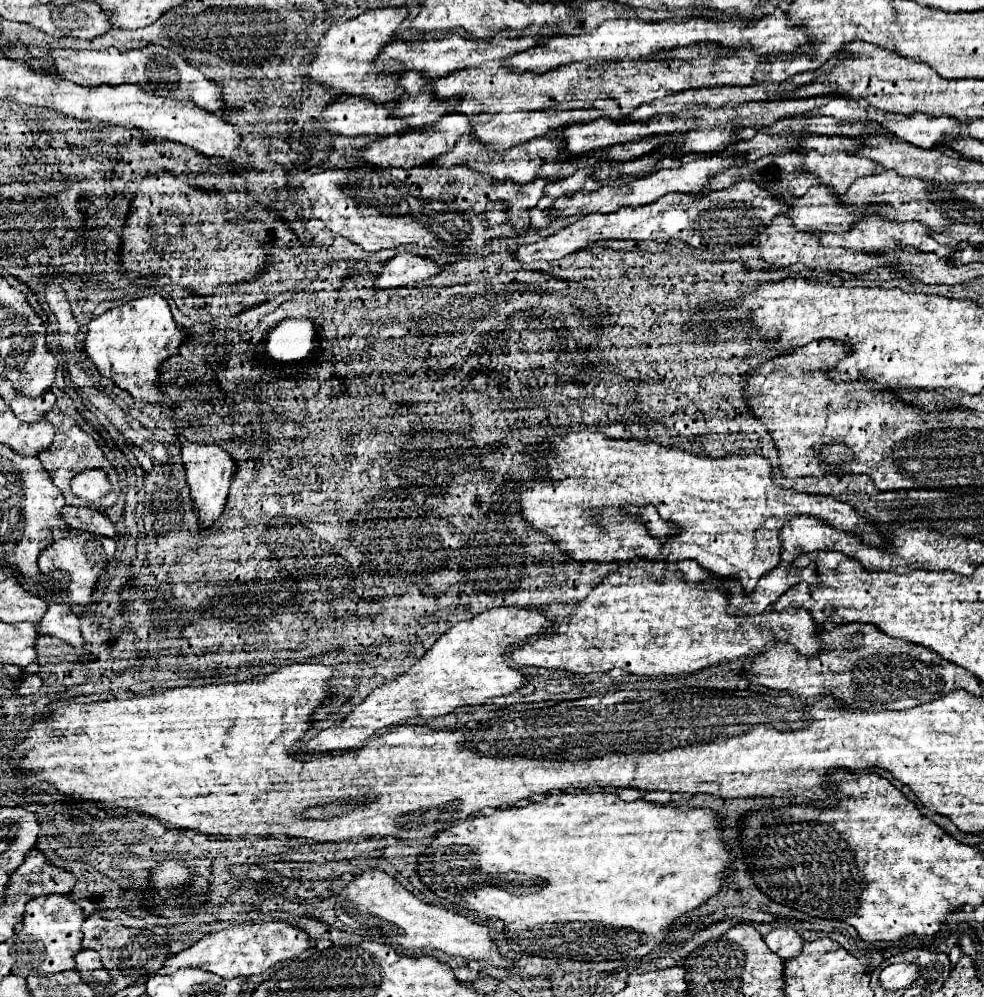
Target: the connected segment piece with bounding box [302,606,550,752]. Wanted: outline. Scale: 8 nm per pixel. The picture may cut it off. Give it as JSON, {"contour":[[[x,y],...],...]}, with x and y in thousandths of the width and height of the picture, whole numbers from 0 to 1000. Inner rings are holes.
{"contour":[[[528,608],[498,610],[480,622],[465,624],[451,634],[415,674],[378,692],[378,696],[359,710],[346,726],[327,732],[321,740],[311,744],[307,752],[327,754],[368,748],[384,732],[411,726],[417,720],[443,720],[457,716],[465,708],[492,706],[498,700],[522,696],[528,688],[533,688],[537,678],[514,666],[518,646],[526,646],[541,636],[555,634],[557,630],[559,622],[551,614]]]}

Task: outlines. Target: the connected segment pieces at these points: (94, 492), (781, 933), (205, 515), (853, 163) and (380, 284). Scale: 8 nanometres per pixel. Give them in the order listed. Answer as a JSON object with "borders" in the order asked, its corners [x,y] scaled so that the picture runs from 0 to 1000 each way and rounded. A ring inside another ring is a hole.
{"borders":[[[[87,471],[73,479],[72,491],[75,496],[87,504],[98,504],[110,497],[114,489],[112,489],[110,475],[106,471]]],[[[805,931],[785,933],[785,935],[780,935],[776,939],[776,943],[783,949],[783,953],[787,957],[791,957],[795,963],[809,961],[815,955],[815,949],[817,949],[817,941],[809,933],[805,933]]],[[[185,441],[185,463],[189,469],[189,481],[193,485],[193,497],[197,502],[197,510],[203,512],[203,528],[211,530],[222,522],[222,518],[228,512],[234,477],[240,471],[238,461],[234,459],[232,453],[228,453],[220,445],[199,445],[199,443]]],[[[819,136],[819,140],[815,140],[813,152],[819,156],[817,171],[831,177],[850,195],[860,195],[862,187],[866,187],[870,179],[886,177],[896,171],[892,162],[886,162],[872,154],[864,152],[833,154],[833,136]]],[[[402,255],[398,261],[388,265],[388,273],[382,275],[382,287],[380,291],[392,291],[402,287],[421,287],[441,275],[445,275],[449,269],[437,263],[435,259],[423,257],[423,255]]]]}

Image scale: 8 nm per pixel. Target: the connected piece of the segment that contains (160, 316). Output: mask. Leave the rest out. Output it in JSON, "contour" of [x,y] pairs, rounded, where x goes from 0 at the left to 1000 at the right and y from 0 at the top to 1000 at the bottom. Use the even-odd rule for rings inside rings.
{"contour":[[[157,295],[126,303],[124,309],[112,309],[96,319],[89,325],[85,351],[104,377],[130,391],[138,401],[171,405],[173,401],[163,393],[161,371],[169,357],[181,353],[181,347],[187,343],[187,339],[189,335],[177,323],[171,303],[163,295]]]}

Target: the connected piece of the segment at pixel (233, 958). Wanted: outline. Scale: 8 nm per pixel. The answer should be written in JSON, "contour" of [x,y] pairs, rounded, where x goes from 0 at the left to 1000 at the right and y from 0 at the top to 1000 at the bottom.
{"contour":[[[276,923],[276,925],[238,925],[228,933],[209,937],[193,951],[185,953],[183,957],[177,957],[167,965],[167,971],[163,977],[175,977],[183,971],[205,971],[213,973],[226,981],[240,981],[240,979],[256,979],[266,977],[272,971],[287,967],[295,961],[303,961],[309,953],[313,953],[315,939],[303,931],[293,927],[291,923]]]}

